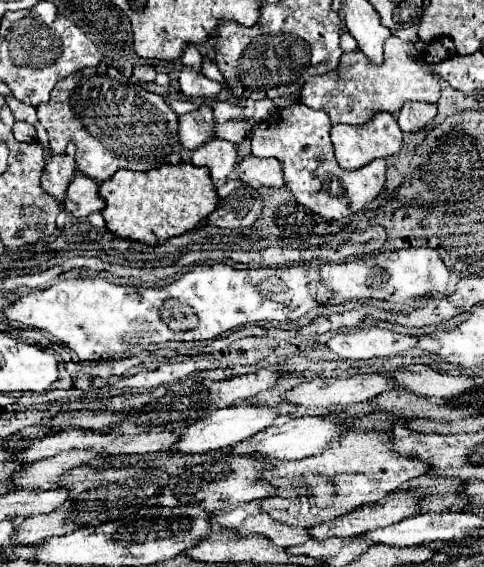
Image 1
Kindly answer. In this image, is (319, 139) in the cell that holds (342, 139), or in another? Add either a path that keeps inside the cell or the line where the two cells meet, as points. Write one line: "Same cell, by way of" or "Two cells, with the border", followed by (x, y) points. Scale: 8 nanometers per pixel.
Two cells, with the border (332, 124), (330, 138), (333, 142), (335, 157), (337, 158), (339, 167), (341, 167)

